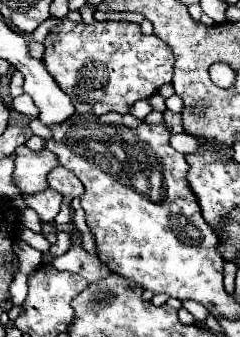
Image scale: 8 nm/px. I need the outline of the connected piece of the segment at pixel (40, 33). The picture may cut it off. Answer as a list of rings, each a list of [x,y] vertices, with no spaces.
[[[49,17],[41,27],[37,27],[35,31],[33,31],[33,41],[39,41],[39,43],[43,43],[45,41],[45,37],[49,35],[49,29],[55,25],[55,23],[59,23],[59,19],[55,19],[55,17]]]

